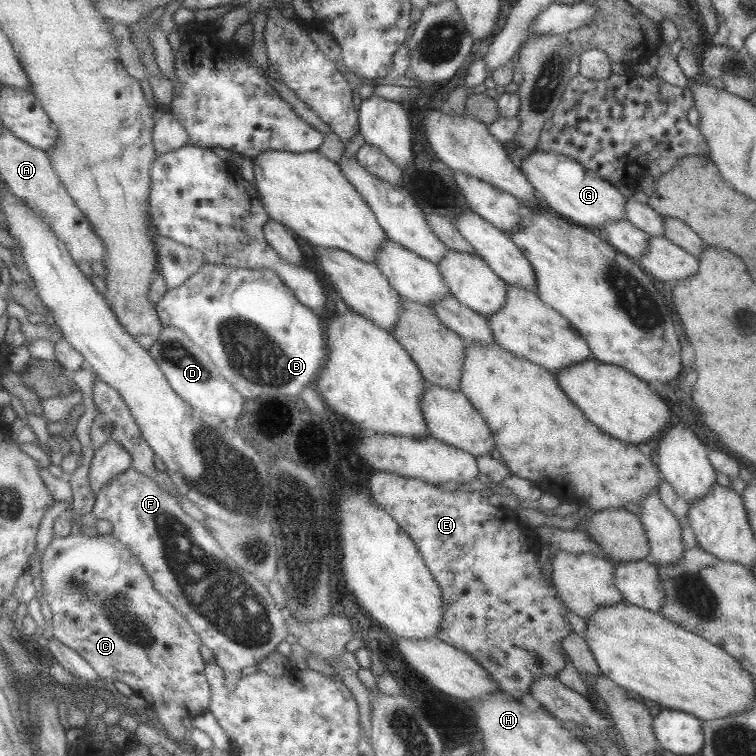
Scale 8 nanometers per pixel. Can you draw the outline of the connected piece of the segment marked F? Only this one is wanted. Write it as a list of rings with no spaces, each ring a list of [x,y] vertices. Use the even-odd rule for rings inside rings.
[[[132,467],[116,477],[110,485],[106,485],[96,498],[93,510],[95,516],[114,523],[114,535],[132,547],[132,551],[151,572],[156,589],[179,609],[203,638],[205,645],[213,651],[216,660],[227,671],[231,688],[238,688],[246,668],[262,664],[268,656],[277,652],[276,648],[282,642],[287,641],[290,634],[287,613],[285,608],[278,606],[270,588],[259,576],[250,574],[248,570],[236,572],[240,566],[224,552],[224,547],[208,528],[208,524],[190,516],[176,495],[168,492],[158,480]]]

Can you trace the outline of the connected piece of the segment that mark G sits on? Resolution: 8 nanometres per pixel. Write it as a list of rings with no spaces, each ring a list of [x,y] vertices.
[[[534,150],[521,162],[521,170],[538,192],[542,208],[556,210],[580,226],[602,226],[610,220],[626,220],[626,200],[624,194],[600,177],[596,172],[588,171],[577,160],[552,152]]]

